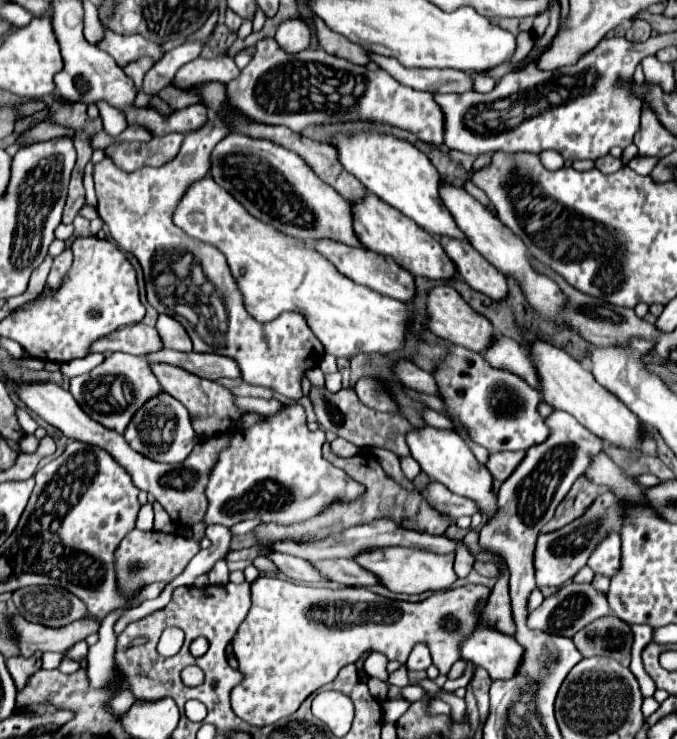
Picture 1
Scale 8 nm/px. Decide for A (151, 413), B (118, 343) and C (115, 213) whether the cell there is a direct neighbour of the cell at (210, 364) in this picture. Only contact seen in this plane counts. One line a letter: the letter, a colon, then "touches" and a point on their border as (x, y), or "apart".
A: apart
B: touches (153, 352)
C: touches (224, 356)

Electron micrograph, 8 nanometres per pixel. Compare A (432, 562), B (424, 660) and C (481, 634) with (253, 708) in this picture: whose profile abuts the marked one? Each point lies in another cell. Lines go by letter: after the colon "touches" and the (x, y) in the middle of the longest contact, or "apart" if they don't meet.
A: touches (442, 589)
B: touches (428, 650)
C: touches (465, 639)

